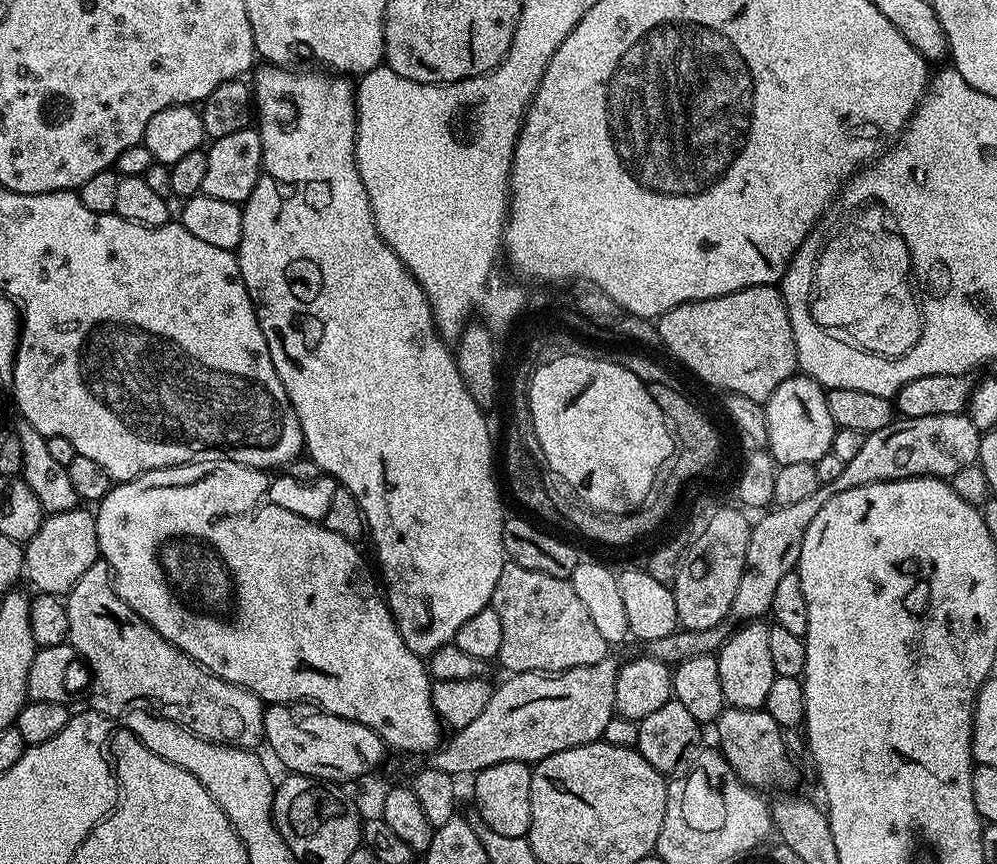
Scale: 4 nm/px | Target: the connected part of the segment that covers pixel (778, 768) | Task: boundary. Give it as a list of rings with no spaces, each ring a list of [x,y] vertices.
[[[726,706],[715,720],[715,728],[718,750],[741,783],[760,789],[782,781],[791,772],[783,729],[764,709]]]

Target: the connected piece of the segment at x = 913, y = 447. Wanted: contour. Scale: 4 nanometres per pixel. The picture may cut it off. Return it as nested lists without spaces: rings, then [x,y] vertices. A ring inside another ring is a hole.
[[[965,413],[954,415],[930,415],[929,417],[910,419],[908,417],[894,420],[890,425],[867,434],[864,437],[861,452],[855,458],[845,461],[840,477],[830,483],[819,483],[816,490],[809,496],[794,504],[772,506],[763,514],[760,521],[755,521],[750,530],[750,542],[746,542],[746,562],[742,570],[742,578],[738,578],[738,594],[734,594],[731,619],[736,622],[756,622],[771,613],[771,602],[774,600],[774,590],[783,575],[793,571],[801,556],[802,542],[805,540],[806,530],[814,520],[815,515],[833,496],[860,485],[876,484],[878,481],[904,480],[912,476],[938,476],[951,478],[963,467],[977,463],[978,446],[980,445],[981,429],[974,426]]]

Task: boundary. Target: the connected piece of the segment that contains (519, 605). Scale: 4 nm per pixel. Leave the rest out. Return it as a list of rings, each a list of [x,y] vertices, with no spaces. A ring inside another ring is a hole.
[[[505,563],[502,574],[498,574],[498,586],[494,586],[490,605],[502,622],[502,646],[498,664],[505,668],[505,673],[518,672],[565,672],[578,666],[594,666],[594,662],[602,662],[610,654],[610,646],[606,638],[594,626],[586,606],[574,594],[571,579],[554,578],[550,574],[538,574],[538,570],[526,570],[526,566]]]

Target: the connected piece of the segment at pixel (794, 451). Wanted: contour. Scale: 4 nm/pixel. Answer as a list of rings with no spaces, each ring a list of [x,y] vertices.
[[[794,374],[786,378],[770,394],[764,404],[768,423],[768,443],[766,448],[777,465],[806,462],[815,464],[822,454],[832,451],[832,439],[837,430],[831,416],[826,389],[810,377]]]

